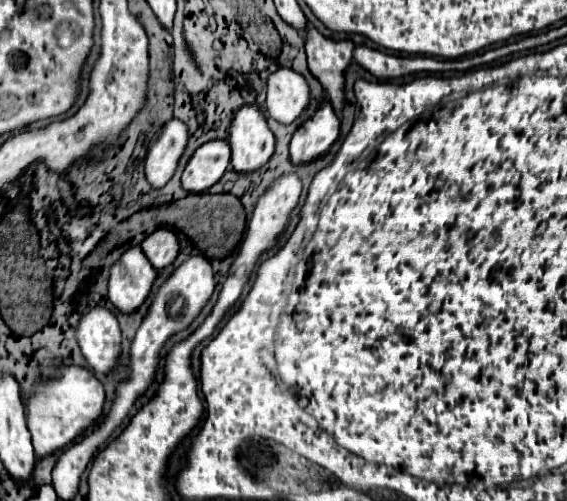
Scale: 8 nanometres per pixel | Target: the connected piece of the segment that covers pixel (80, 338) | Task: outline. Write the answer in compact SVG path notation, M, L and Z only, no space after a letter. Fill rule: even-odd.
M95 306L83 312L75 324L75 338L95 372L107 374L117 364L121 352L121 330L117 316L109 308Z

